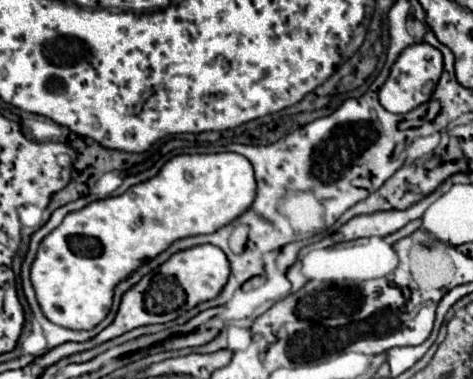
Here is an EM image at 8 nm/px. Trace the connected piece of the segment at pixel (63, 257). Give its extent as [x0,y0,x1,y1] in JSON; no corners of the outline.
[30,152,254,330]

